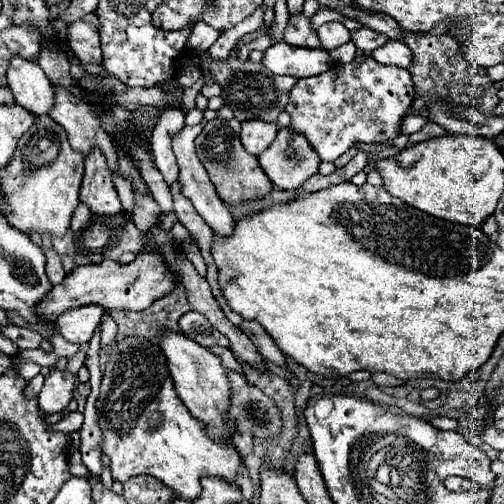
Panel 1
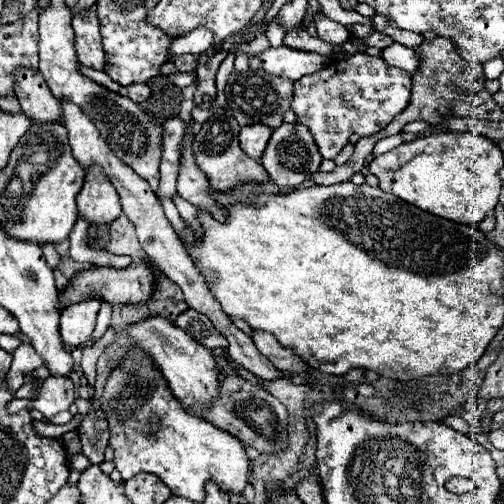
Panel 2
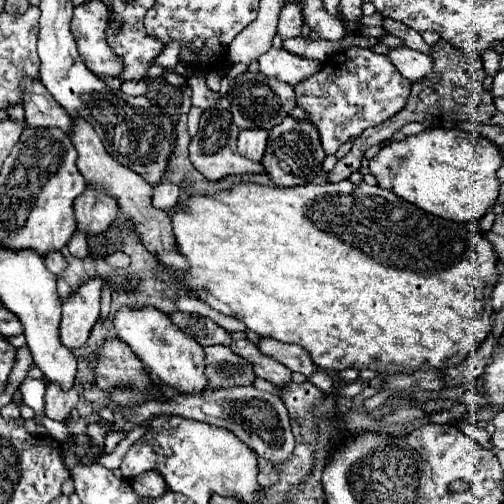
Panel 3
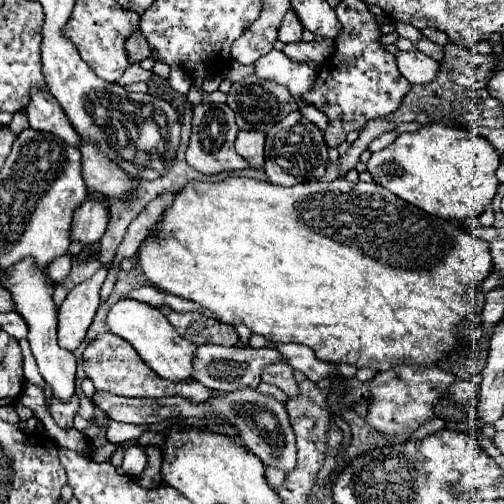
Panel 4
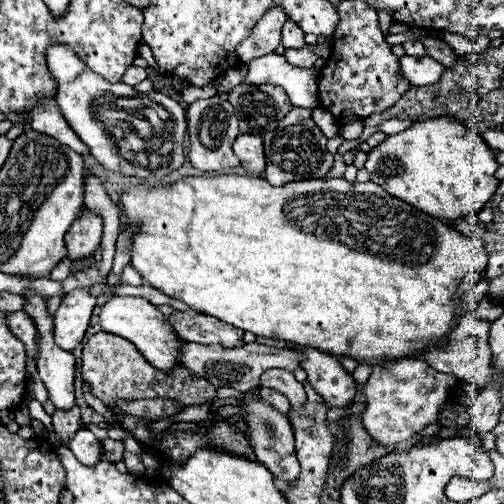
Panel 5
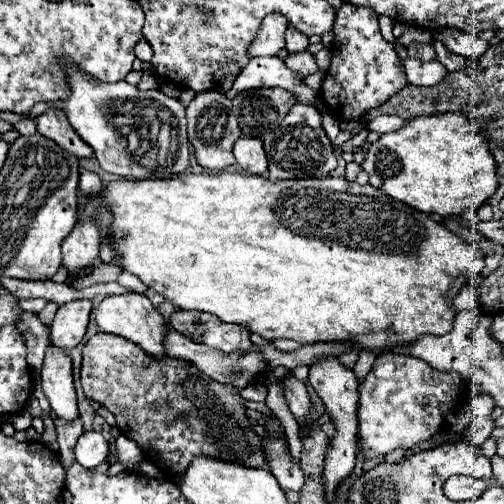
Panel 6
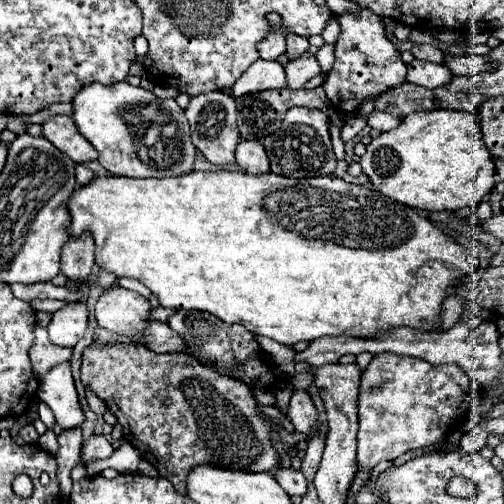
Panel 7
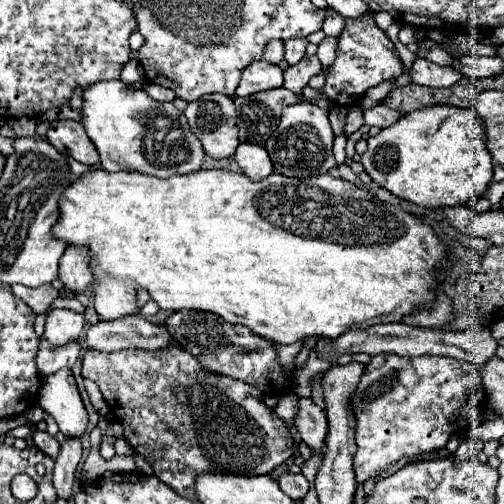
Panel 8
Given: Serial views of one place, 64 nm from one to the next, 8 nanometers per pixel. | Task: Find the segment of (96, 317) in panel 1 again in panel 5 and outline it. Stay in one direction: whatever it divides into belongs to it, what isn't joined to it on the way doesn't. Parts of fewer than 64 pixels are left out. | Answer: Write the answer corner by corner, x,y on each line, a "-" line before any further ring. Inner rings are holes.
86,176
84,178
84,206
88,210
94,210
104,220
104,234
102,234
100,250
102,250
102,262
100,262
100,274
110,272
114,252
116,252
116,240
120,234
120,222
118,222
118,206
108,198
102,182
98,176
-
80,288
80,298
70,298
70,294
60,304
54,316
54,342
62,350
74,350
90,324
96,298
88,294
86,288

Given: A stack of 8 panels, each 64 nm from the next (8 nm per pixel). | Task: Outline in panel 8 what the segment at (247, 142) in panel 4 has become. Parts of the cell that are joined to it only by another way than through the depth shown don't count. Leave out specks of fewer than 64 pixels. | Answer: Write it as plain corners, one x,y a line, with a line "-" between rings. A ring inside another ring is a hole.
240,144
234,154
242,174
246,174
250,180
258,182
264,180
268,174
272,174
272,162
264,146
256,144

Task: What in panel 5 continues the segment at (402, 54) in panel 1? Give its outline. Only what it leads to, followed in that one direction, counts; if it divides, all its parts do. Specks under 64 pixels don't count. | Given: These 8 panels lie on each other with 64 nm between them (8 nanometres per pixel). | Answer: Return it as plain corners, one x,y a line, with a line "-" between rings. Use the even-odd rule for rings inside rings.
402,56
400,58
400,68
404,72
404,78
412,86
428,86
436,84
444,72
444,66
430,56
424,58
412,58
412,56

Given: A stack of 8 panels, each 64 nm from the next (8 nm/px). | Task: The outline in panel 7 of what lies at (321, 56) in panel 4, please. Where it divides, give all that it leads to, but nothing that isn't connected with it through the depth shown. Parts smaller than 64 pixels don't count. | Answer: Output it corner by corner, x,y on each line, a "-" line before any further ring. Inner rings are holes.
304,54
300,56
298,60
292,60
286,64
286,80
288,80
288,88
292,90
300,90
304,88
304,84
318,76
322,70
320,70
320,64
318,60
312,56
312,54

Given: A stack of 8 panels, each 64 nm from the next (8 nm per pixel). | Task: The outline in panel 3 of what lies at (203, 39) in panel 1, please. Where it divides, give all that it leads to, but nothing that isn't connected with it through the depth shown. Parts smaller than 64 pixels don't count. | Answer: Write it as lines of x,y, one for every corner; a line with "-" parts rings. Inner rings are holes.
172,44
170,46
170,52
168,50
164,50
156,60
154,60
154,64
160,64
160,66
174,68
174,66
178,62
178,44

